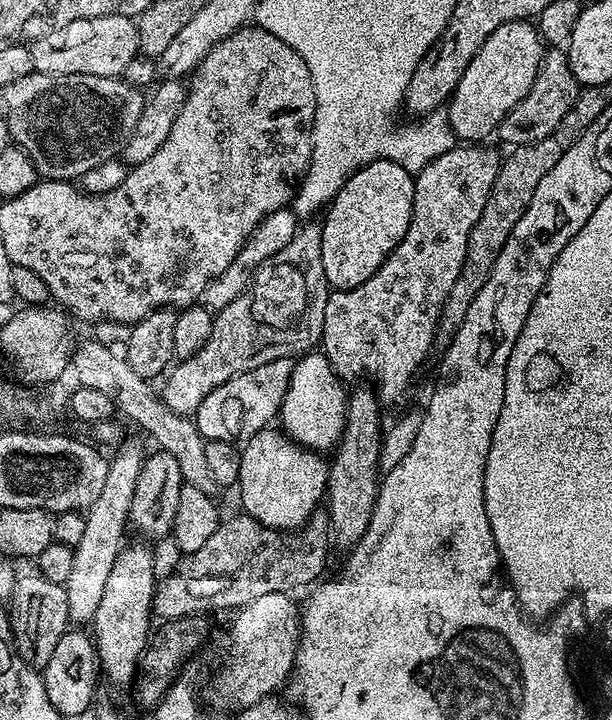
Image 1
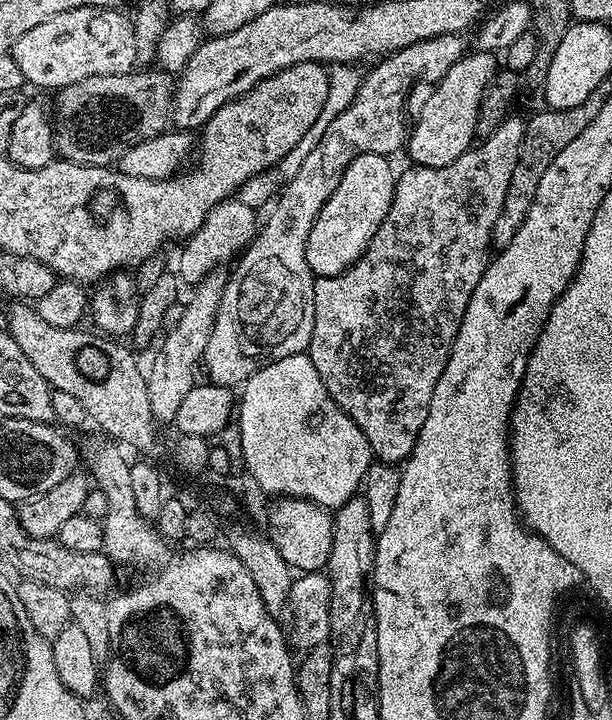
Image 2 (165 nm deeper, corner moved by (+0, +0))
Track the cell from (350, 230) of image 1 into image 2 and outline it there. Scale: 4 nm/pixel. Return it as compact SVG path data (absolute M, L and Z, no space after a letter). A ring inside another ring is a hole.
M362 154L346 166L338 190L334 190L326 206L322 206L306 242L306 262L313 277L337 276L362 258L374 234L378 234L378 226L382 226L386 214L390 214L398 175L397 169L392 169L392 162L387 156Z

